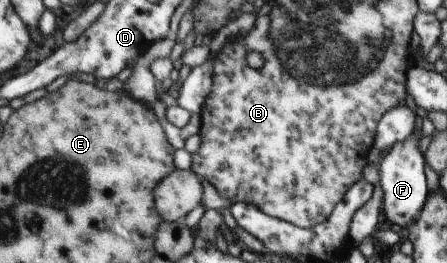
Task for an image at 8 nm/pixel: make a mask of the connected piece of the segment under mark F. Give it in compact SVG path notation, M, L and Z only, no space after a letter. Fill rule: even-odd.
M412 136L395 142L379 164L378 183L382 189L380 207L385 219L395 225L409 225L418 216L425 197L428 197L423 177L423 154L417 149L417 142Z

